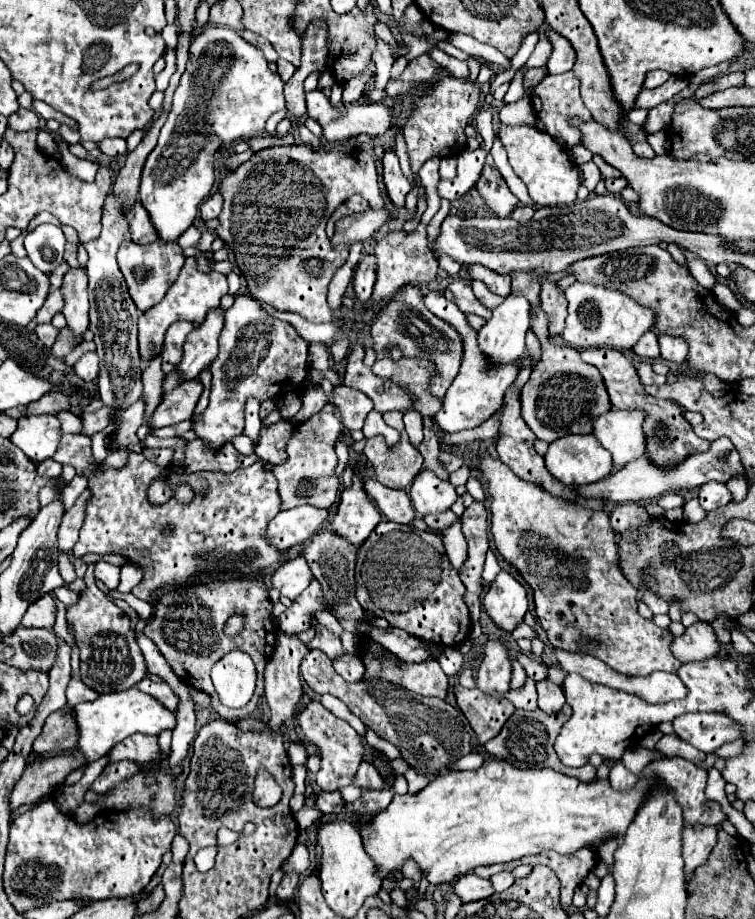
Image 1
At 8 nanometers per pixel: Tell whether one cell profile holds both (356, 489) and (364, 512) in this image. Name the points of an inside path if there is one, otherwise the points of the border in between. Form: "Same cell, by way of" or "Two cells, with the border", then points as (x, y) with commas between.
Same cell, by way of (359, 501)

